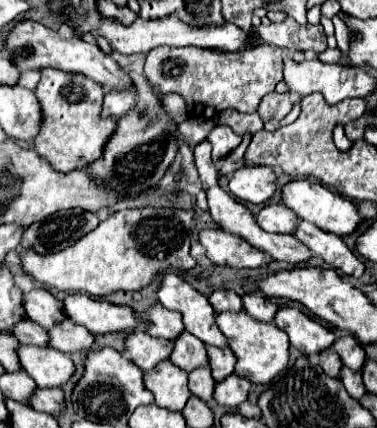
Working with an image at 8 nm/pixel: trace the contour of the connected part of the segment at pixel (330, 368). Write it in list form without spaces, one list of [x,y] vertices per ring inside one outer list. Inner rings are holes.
[[[331,348],[319,352],[319,364],[321,364],[321,368],[325,370],[327,376],[339,376],[341,366],[343,366],[343,364],[341,364],[341,358],[339,358],[337,352],[331,350]]]

